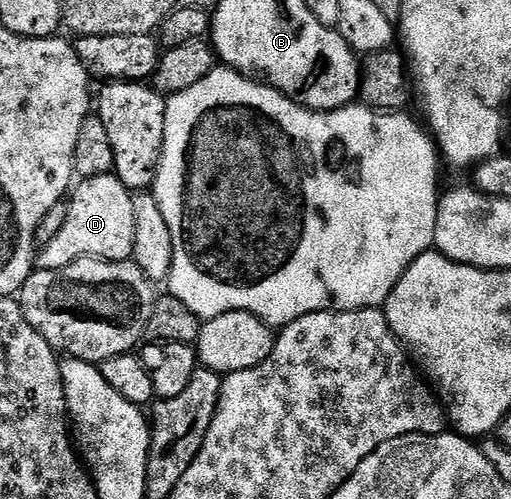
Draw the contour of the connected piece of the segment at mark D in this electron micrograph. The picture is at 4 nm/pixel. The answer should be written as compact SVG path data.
M108 173L99 177L87 177L77 182L73 197L74 202L71 203L62 226L43 249L41 246L36 257L37 268L59 269L79 257L102 257L106 261L131 260L138 238L138 220L134 214L134 198L126 184L117 175Z

